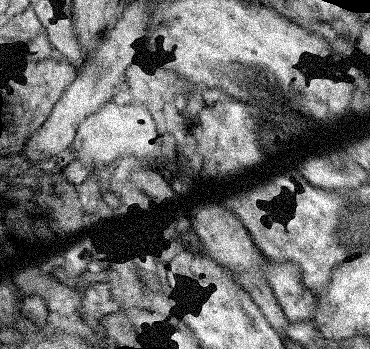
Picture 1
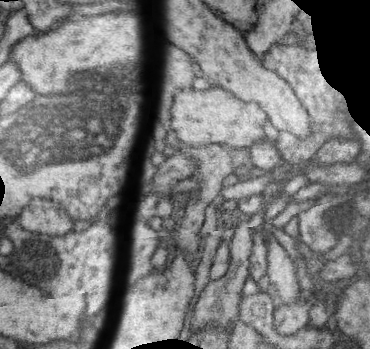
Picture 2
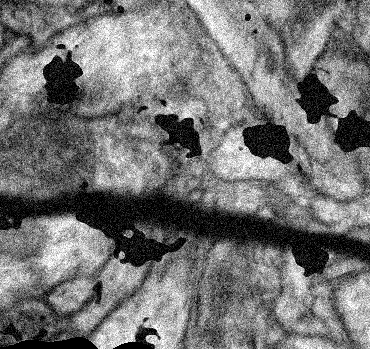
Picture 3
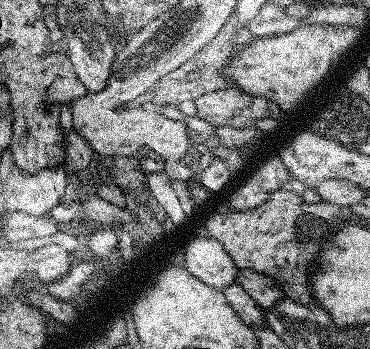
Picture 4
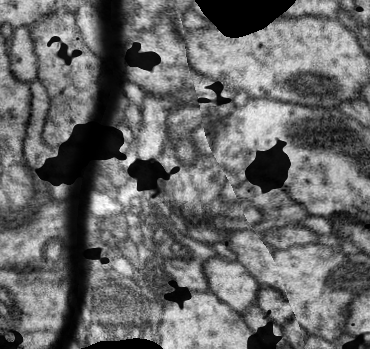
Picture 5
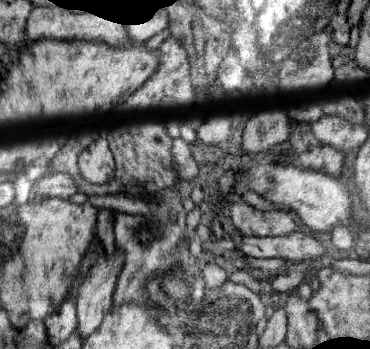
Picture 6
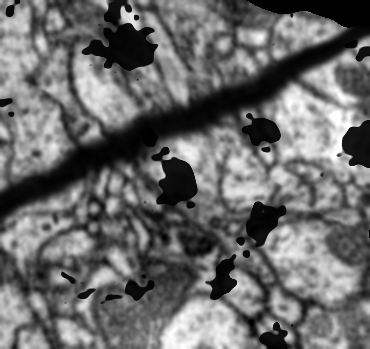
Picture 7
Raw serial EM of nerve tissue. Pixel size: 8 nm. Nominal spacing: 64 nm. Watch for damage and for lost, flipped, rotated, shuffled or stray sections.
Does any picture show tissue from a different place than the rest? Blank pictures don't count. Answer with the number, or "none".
none

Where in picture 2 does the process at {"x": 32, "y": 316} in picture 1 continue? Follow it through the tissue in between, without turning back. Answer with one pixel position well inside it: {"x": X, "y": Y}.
{"x": 319, "y": 315}

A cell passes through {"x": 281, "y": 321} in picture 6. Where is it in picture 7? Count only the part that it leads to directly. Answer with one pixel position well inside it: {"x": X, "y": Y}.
{"x": 69, "y": 334}

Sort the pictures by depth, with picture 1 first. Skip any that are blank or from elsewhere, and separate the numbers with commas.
1, 2, 3, 4, 5, 6, 7

